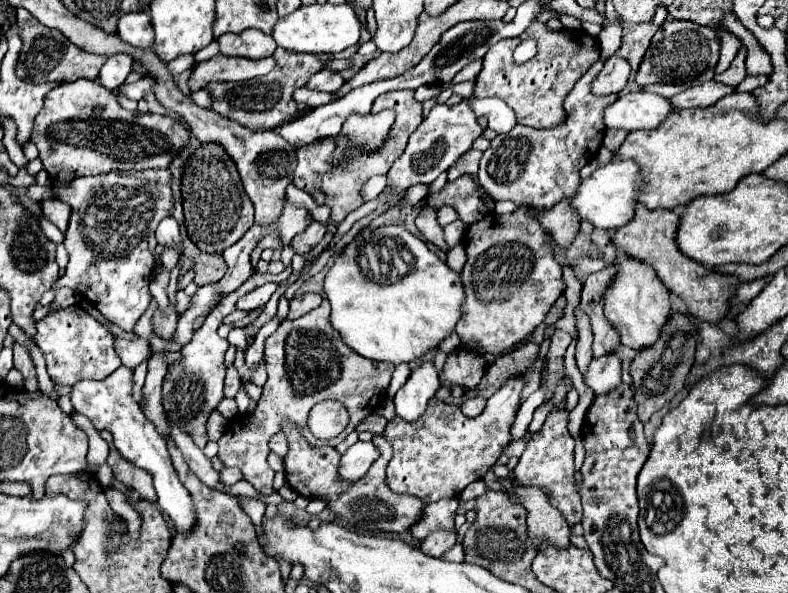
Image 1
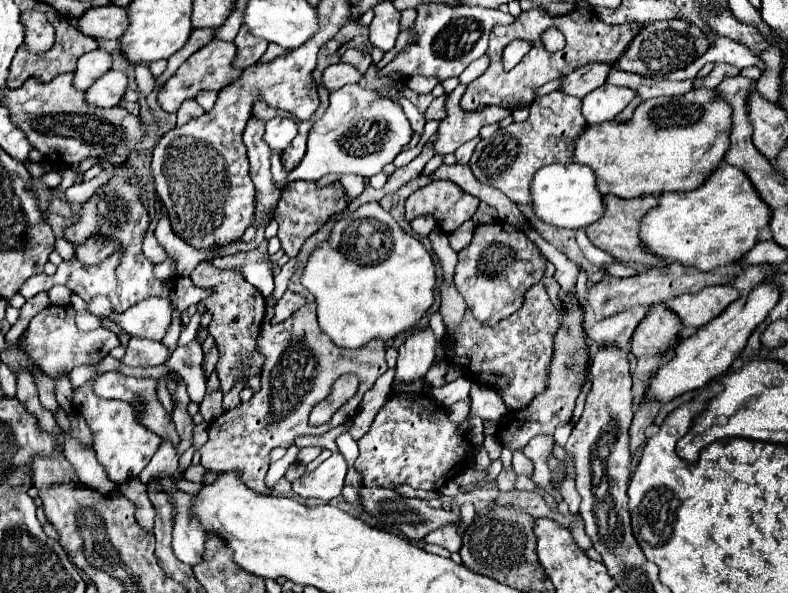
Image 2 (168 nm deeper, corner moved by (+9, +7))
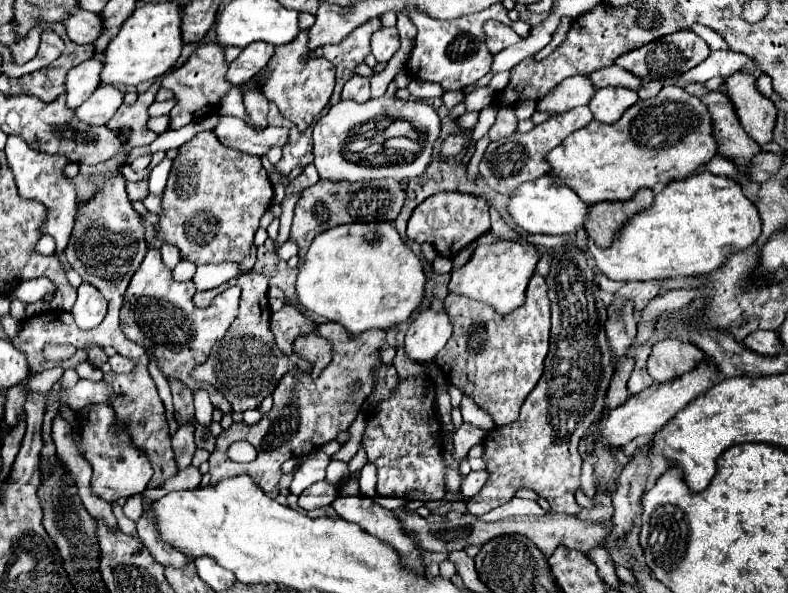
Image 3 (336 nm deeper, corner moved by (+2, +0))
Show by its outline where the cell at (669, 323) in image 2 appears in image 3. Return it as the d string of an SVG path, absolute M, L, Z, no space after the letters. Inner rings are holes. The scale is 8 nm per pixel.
M663 339L661 343L653 345L647 371L655 383L665 383L687 371L693 371L701 361L705 361L705 355L693 343Z

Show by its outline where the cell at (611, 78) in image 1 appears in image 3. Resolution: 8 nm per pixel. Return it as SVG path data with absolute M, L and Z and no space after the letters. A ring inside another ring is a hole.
M571 77L553 87L543 99L537 101L537 111L543 113L565 113L579 105L589 105L591 95L595 93L593 83L587 77Z

